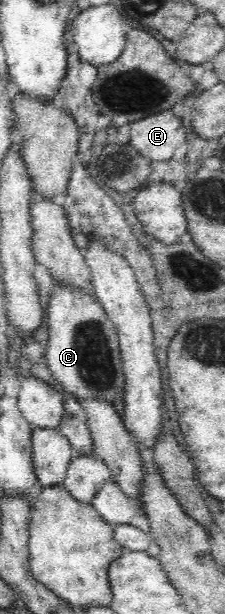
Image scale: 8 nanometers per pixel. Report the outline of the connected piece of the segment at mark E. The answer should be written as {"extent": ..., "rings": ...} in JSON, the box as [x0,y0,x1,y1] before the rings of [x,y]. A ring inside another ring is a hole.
{"extent":[129,109,187,161],"rings":[[[171,109],[146,116],[129,125],[129,144],[133,145],[141,153],[141,156],[151,161],[169,160],[175,154],[177,147],[180,147],[187,140],[187,131],[181,117],[175,116]]]}

